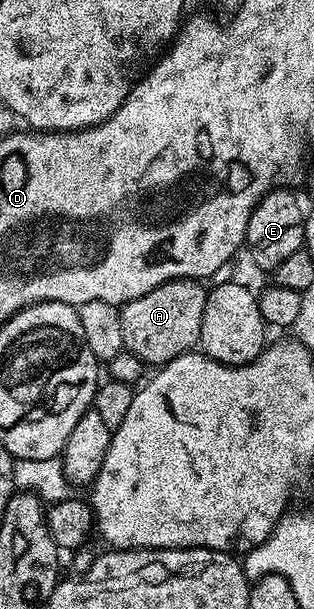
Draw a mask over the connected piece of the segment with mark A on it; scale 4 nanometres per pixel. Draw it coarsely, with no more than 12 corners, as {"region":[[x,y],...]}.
{"region":[[157,285],[119,307],[124,348],[147,365],[199,341],[208,288]]}

